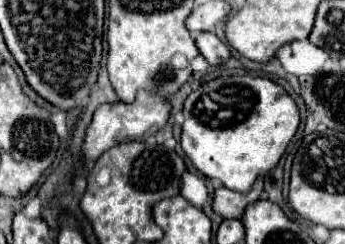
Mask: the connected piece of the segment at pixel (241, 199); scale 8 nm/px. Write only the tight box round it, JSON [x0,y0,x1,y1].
[213,178,263,218]

